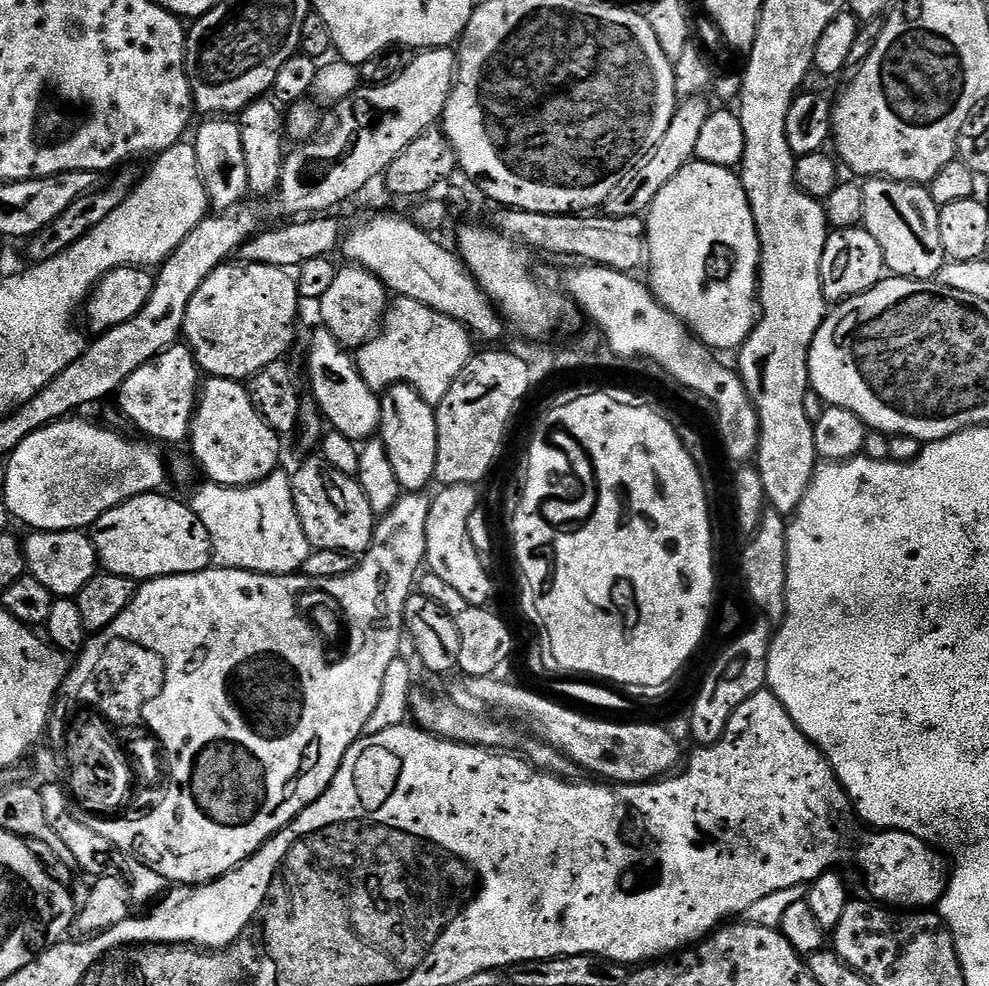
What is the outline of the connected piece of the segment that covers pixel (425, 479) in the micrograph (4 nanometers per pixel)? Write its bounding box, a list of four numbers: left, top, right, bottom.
[382,384,440,493]

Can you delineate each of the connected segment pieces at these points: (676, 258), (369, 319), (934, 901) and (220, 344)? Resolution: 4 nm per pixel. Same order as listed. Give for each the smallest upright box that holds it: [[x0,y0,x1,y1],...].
[[646,162,760,352],[318,266,390,350],[860,830,950,910],[182,263,302,382]]

